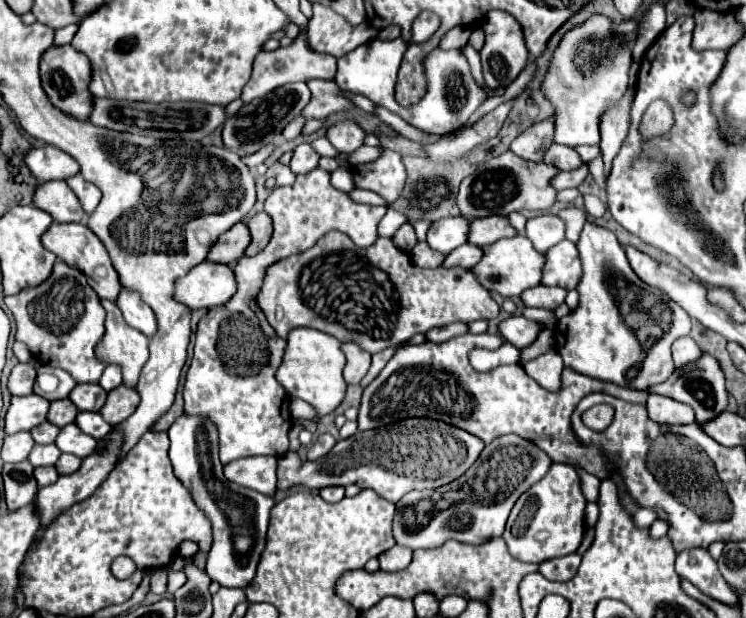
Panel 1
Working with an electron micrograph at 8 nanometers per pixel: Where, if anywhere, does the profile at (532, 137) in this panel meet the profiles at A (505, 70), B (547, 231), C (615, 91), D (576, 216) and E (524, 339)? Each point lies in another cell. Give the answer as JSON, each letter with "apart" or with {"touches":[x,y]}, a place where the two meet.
{"A":"apart","B":"apart","C":{"touches":[554,126]},"D":"apart","E":"apart"}

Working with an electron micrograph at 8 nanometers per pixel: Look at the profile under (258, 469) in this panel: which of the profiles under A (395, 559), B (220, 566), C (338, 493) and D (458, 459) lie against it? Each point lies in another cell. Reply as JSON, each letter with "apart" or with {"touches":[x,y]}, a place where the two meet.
{"A":"apart","B":{"touches":[243,486]},"C":"apart","D":{"touches":[276,473]}}

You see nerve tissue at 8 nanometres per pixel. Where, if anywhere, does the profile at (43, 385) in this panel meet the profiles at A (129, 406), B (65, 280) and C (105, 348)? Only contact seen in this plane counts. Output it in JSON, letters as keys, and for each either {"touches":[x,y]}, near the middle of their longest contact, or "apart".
{"A":"apart","B":{"touches":[63,369]},"C":"apart"}

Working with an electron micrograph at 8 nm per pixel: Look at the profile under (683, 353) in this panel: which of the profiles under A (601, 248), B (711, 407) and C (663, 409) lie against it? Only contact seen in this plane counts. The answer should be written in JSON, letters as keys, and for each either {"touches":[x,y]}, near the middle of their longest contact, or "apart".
{"A":{"touches":[671,350]},"B":{"touches":[690,364]},"C":"apart"}

